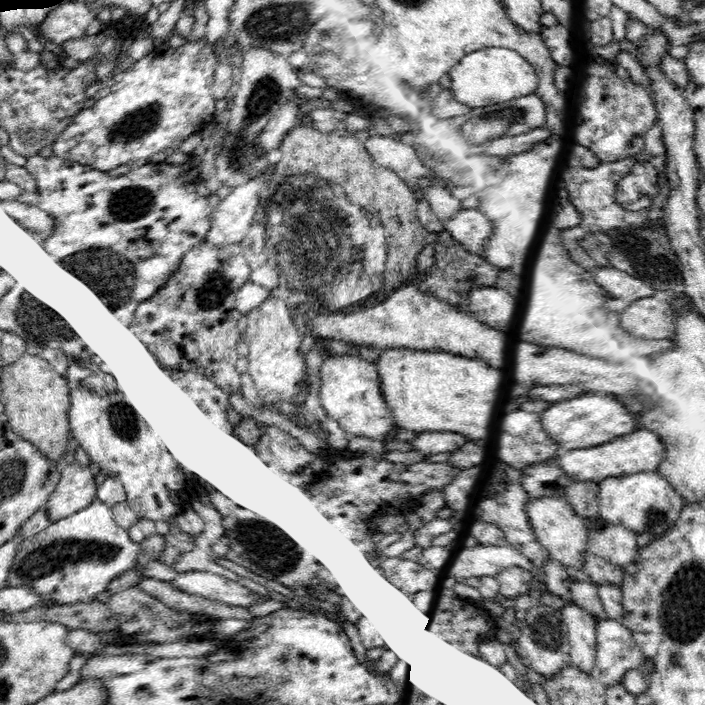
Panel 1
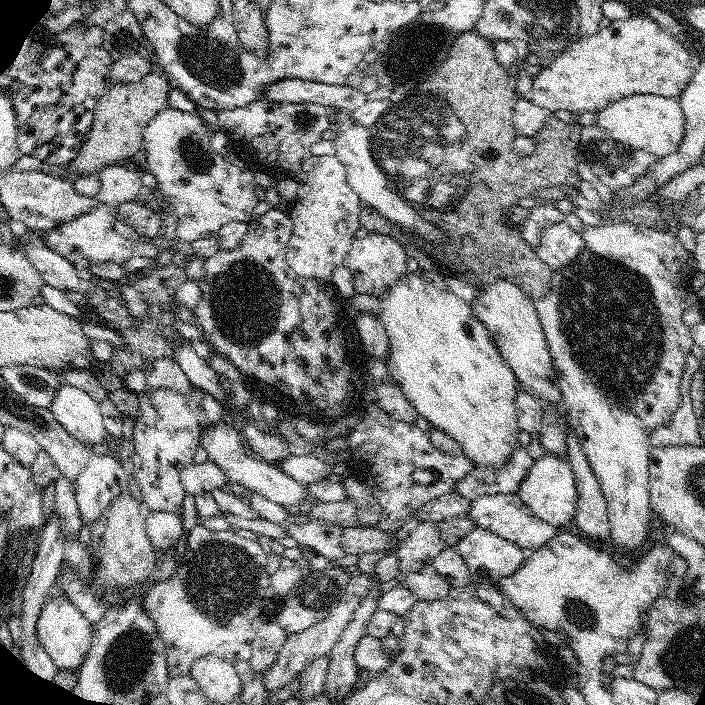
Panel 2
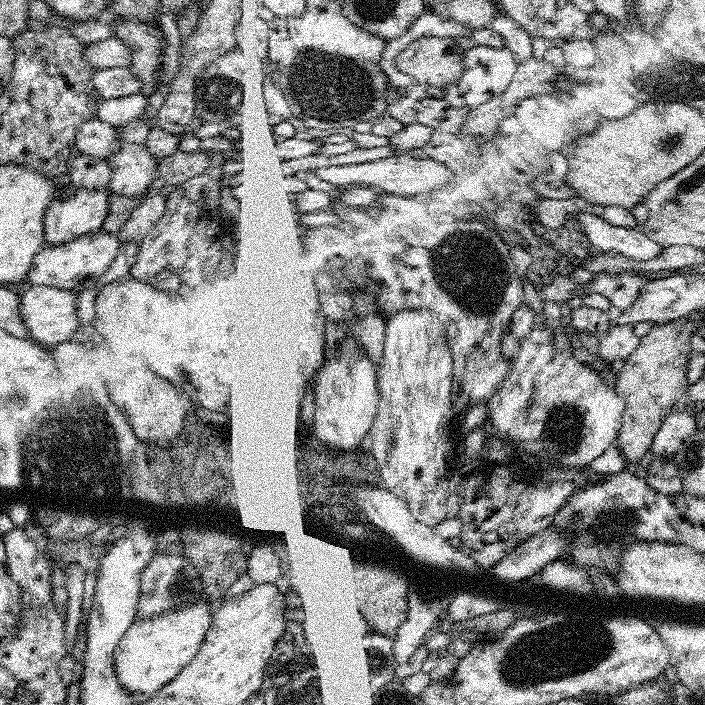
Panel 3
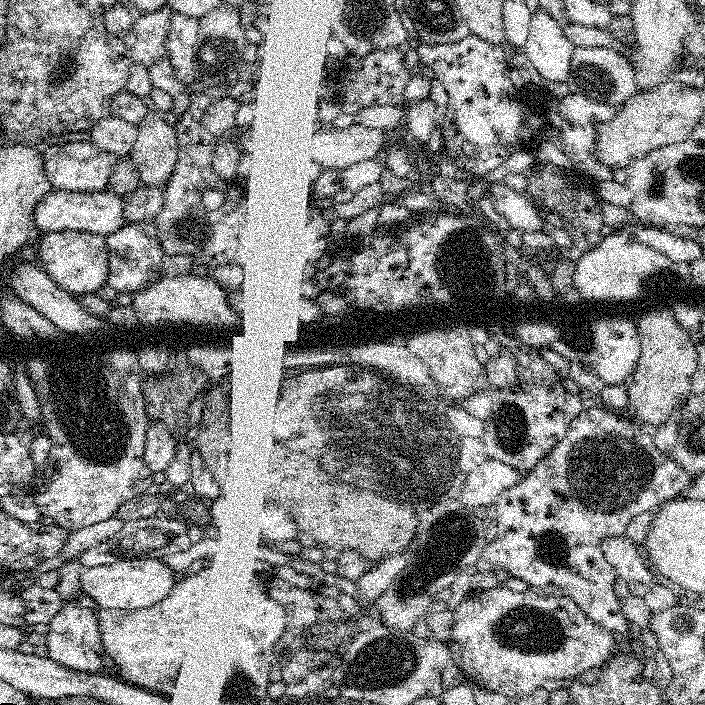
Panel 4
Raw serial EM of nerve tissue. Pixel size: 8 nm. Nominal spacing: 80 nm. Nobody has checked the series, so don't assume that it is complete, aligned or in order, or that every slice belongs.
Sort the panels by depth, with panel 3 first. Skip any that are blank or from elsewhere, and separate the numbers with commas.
3, 2, 4, 1

